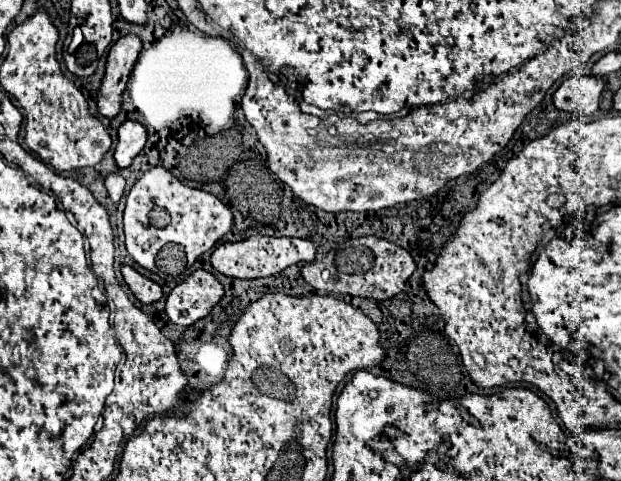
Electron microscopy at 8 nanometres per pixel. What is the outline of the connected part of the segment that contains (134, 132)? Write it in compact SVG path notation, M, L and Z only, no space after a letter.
M126 119L118 129L118 145L114 151L114 159L116 159L118 167L128 167L132 163L132 159L146 145L146 139L148 139L146 127L140 121Z

